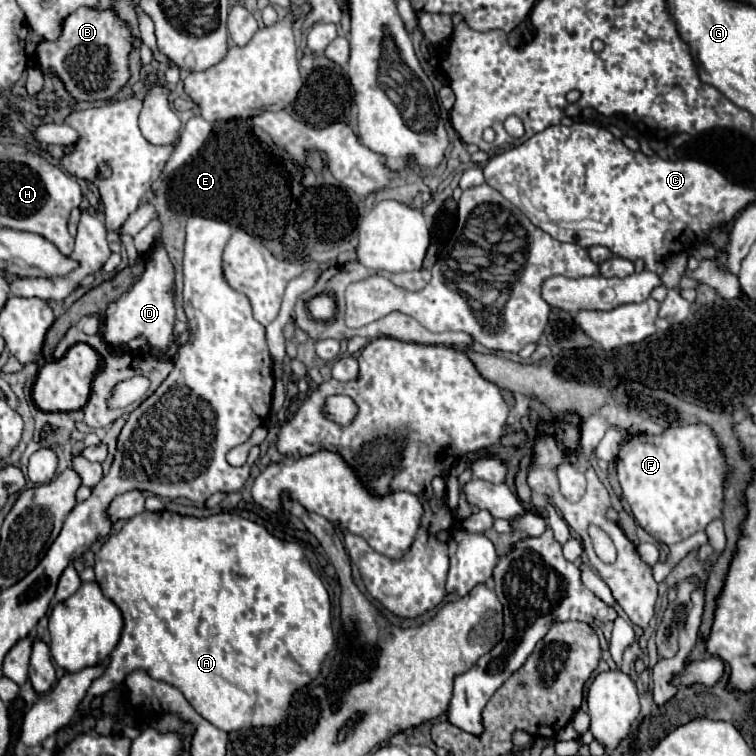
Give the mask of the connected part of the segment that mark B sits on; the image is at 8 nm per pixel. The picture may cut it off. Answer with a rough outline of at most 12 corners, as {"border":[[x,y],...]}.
{"border":[[77,8],[35,48],[77,102],[129,82],[133,32],[117,10]]}

